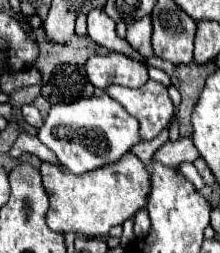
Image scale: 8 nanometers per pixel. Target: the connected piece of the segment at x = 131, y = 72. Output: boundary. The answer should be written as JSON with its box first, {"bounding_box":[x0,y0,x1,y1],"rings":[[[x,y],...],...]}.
{"bounding_box":[87,53,147,89],"rings":[[[119,53],[93,55],[87,63],[87,77],[97,89],[107,89],[109,85],[125,85],[137,89],[147,83],[147,67]]]}

